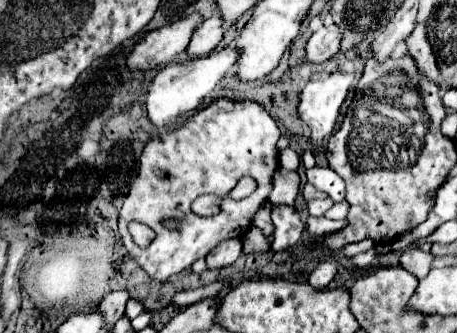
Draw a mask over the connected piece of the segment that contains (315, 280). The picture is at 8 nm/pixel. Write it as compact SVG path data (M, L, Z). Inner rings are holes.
M329 262L319 264L319 266L311 272L311 276L309 276L309 284L311 284L315 290L321 290L321 288L325 288L325 286L333 280L335 272L337 272L337 266L335 266L335 264L329 264Z

